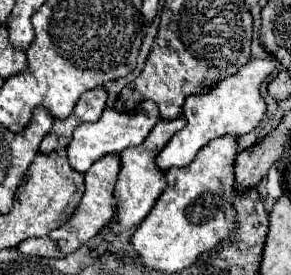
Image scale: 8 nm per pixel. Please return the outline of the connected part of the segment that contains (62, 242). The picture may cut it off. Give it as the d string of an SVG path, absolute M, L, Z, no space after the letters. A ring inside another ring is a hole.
M106 155L104 159L98 159L84 175L86 179L86 191L82 195L80 205L76 207L76 213L72 215L72 219L68 219L68 223L64 223L62 227L50 231L50 235L40 237L40 239L28 239L28 243L20 243L20 247L16 247L20 253L30 255L30 257L54 257L54 259L62 259L70 253L74 253L76 249L80 249L84 243L88 243L96 231L100 231L106 223L112 221L114 215L114 185L116 185L116 177L118 177L118 155Z

